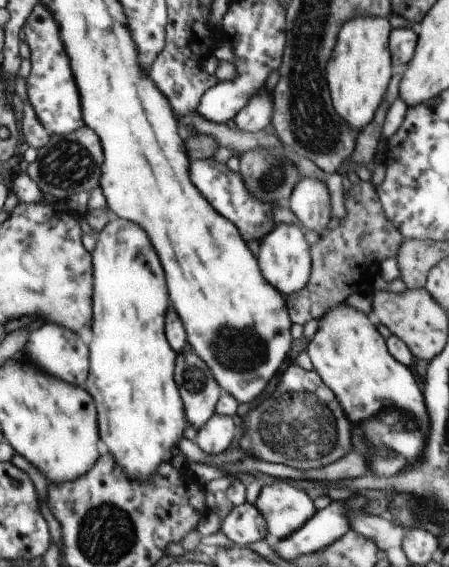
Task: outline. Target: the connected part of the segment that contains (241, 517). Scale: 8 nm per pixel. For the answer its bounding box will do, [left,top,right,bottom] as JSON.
[220,505,269,546]

